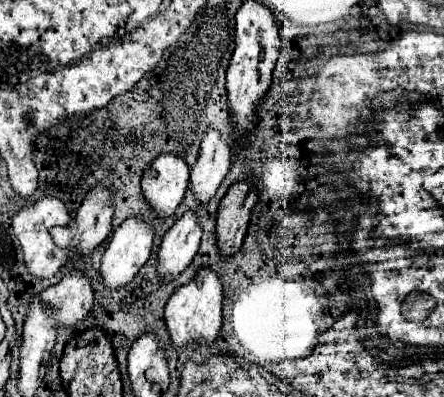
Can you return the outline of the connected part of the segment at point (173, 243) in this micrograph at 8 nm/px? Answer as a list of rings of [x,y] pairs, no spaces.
[[[189,209],[165,233],[161,241],[159,269],[157,269],[163,281],[173,279],[177,273],[181,273],[191,263],[191,259],[195,257],[199,249],[201,231],[203,229],[197,219],[197,213]]]

